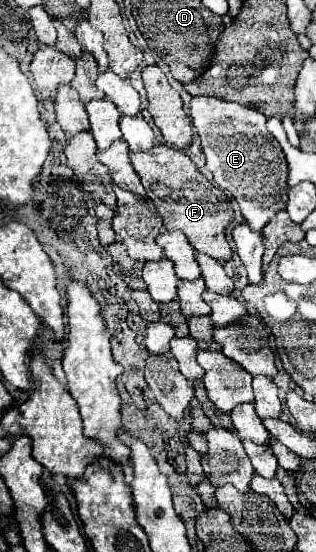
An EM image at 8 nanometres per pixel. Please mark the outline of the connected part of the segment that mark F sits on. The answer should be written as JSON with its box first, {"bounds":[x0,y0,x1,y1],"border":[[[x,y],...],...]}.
{"bounds":[129,145,233,261],"border":[[[155,145],[149,151],[131,151],[129,159],[145,187],[147,197],[153,199],[159,215],[163,217],[163,227],[167,231],[183,231],[195,251],[207,253],[219,261],[229,261],[233,251],[225,237],[225,229],[233,221],[233,209],[227,193],[215,187],[181,149],[173,149],[169,145]]]}

